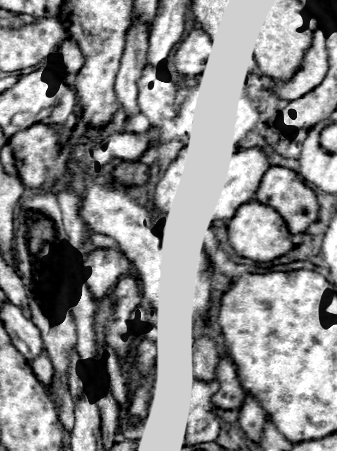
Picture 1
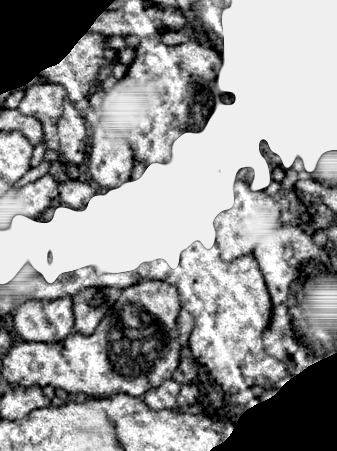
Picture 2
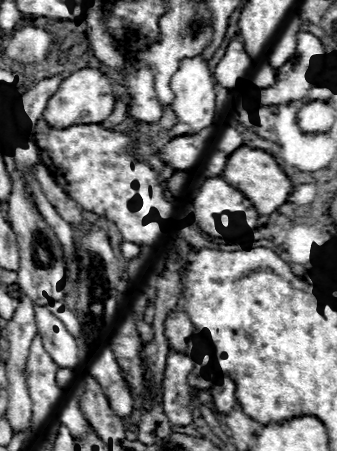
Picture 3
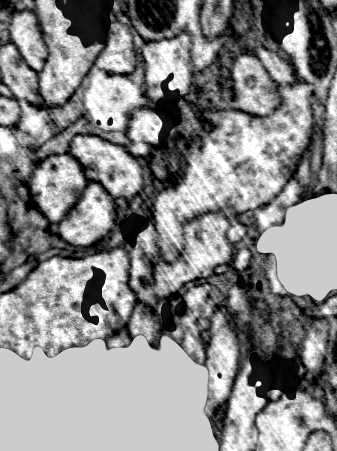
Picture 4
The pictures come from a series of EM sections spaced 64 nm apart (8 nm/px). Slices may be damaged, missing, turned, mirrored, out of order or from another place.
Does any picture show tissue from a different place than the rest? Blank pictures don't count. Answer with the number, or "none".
2

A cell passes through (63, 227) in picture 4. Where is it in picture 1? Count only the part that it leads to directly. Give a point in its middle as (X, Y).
(258, 232)

